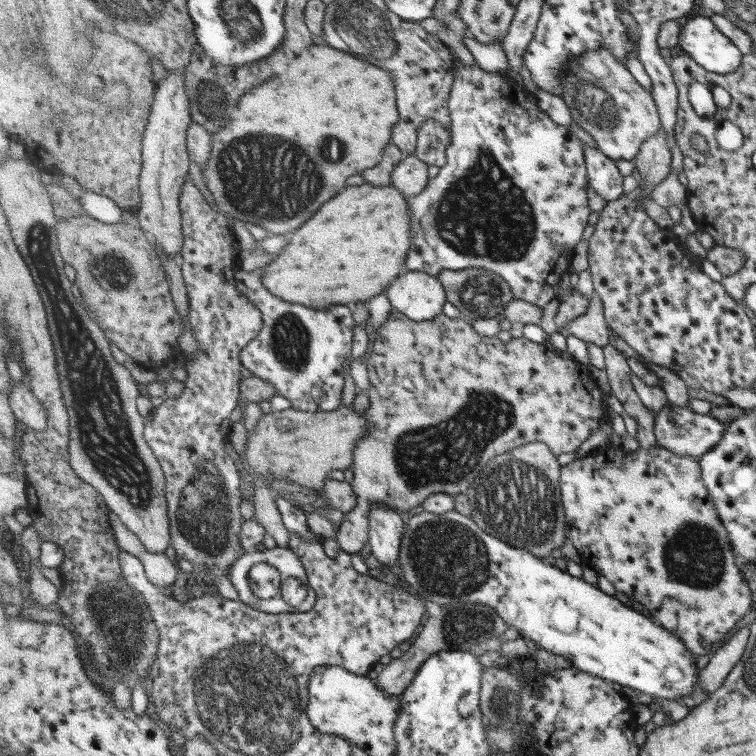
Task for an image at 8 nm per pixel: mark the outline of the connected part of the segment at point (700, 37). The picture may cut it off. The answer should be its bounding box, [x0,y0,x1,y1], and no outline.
[679,17,745,74]

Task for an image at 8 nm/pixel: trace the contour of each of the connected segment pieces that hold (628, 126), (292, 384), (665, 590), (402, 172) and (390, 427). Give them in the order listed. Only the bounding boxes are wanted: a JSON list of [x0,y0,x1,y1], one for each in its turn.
[[561,47,662,161],[234,268,355,412],[560,445,751,655],[392,155,429,197],[338,308,607,554]]

